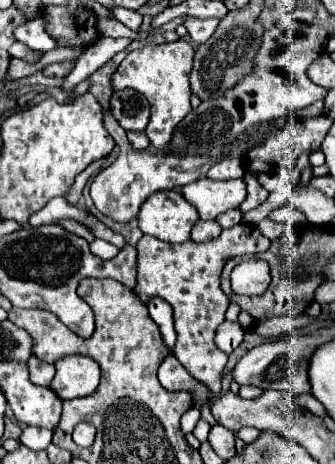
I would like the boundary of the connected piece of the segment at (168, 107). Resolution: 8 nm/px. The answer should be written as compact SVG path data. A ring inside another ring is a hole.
M177 39L173 43L163 43L163 45L145 45L143 49L131 51L121 61L121 65L117 67L117 71L111 77L113 91L121 91L121 89L131 87L149 99L151 123L147 125L145 133L151 139L151 145L159 151L163 151L169 145L173 129L191 111L189 71L193 67L193 53L195 53L193 47L183 39Z

